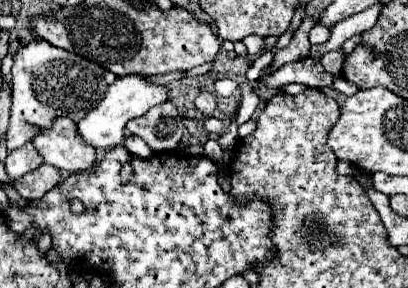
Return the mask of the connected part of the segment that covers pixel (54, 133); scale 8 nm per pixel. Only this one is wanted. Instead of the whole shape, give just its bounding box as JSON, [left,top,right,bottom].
[31,117,95,173]

